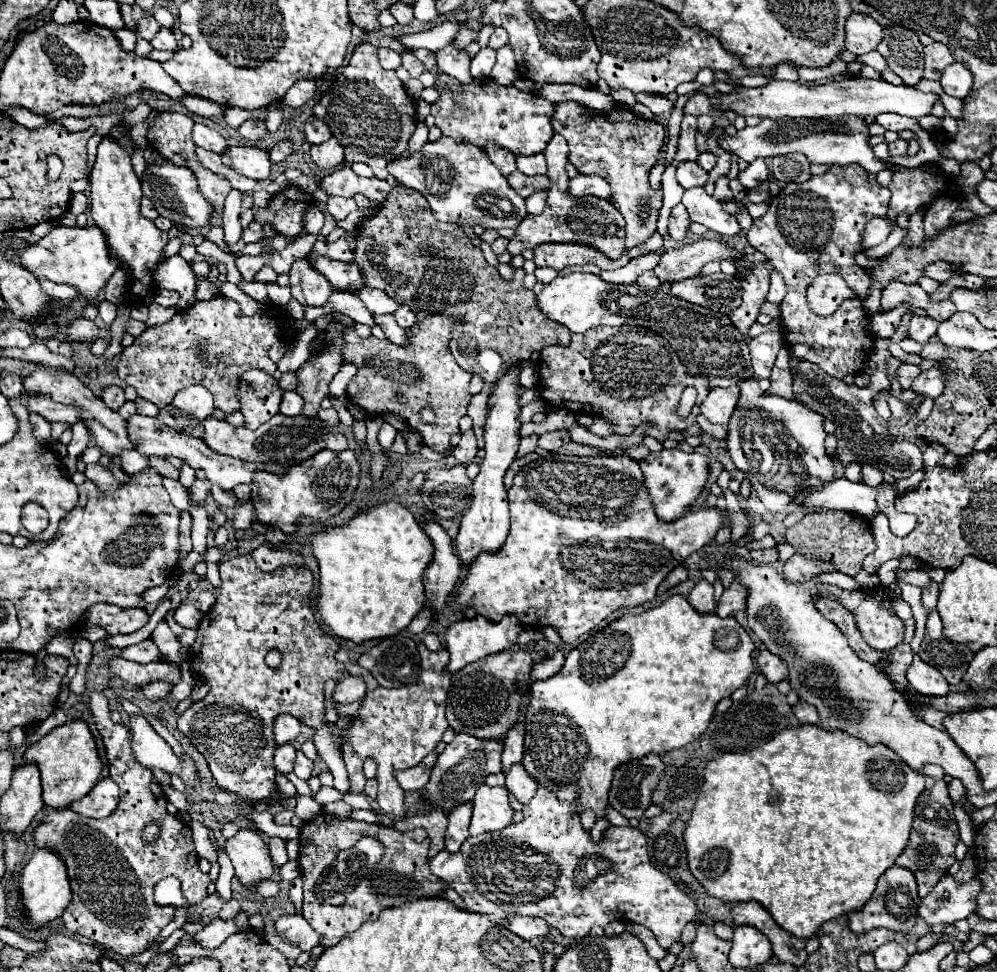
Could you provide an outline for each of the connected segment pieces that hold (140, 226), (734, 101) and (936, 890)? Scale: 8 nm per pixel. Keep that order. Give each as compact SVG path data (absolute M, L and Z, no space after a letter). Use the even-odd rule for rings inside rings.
M105 135L101 137L99 145L97 145L97 159L95 159L95 165L91 169L91 175L89 175L89 183L91 183L91 217L93 221L105 231L107 235L107 245L111 249L111 253L115 257L121 259L123 267L129 269L131 277L133 277L133 283L131 283L131 293L133 295L139 295L139 297L131 297L129 301L139 301L151 287L153 287L153 269L157 267L159 261L163 261L163 247L165 243L169 241L167 237L167 231L161 231L153 225L153 221L149 219L141 219L141 213L139 213L139 201L143 197L141 193L141 183L139 183L139 177L137 173L133 171L133 165L131 165L131 155L127 153L125 147L121 147L113 137Z
M845 79L831 81L817 87L799 85L793 81L771 81L765 87L743 89L739 93L727 93L721 97L713 97L713 105L721 105L721 109L733 109L739 115L759 115L769 119L819 119L819 117L841 117L841 115L879 115L879 113L899 113L911 119L921 119L931 115L933 105L939 101L937 93L921 93L915 87L907 85L891 85L885 79Z
M949 873L933 887L933 893L929 893L929 897L921 899L919 905L919 917L923 917L929 925L937 925L937 923L945 923L951 925L959 919L967 919L971 913L977 913L977 895L981 893L981 881L979 879L971 879L967 883L957 883Z

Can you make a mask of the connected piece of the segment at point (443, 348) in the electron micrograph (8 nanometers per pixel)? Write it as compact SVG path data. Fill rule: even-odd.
M447 315L427 317L421 325L413 325L409 329L409 347L399 347L387 339L377 339L373 335L367 339L359 339L355 329L345 329L343 357L345 361L357 365L357 375L347 385L347 397L371 415L399 415L409 427L419 431L423 443L437 453L445 453L447 449L451 449L451 437L461 433L459 419L467 413L467 405L471 401L471 373L461 369L449 351L453 325L455 321ZM395 395L403 395L405 405L395 403ZM423 405L431 405L435 409L437 419L433 425L425 425L421 421L419 411L423 409Z

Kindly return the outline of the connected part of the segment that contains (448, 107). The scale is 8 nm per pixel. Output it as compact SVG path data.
M415 49L413 53L423 61L427 71L437 73L435 89L439 91L439 99L431 105L431 115L445 137L473 143L479 149L485 149L487 143L497 143L513 155L535 155L545 149L553 135L549 121L553 103L531 91L521 91L515 85L499 85L495 79L471 79L469 83L459 83L451 75L439 71L433 51Z

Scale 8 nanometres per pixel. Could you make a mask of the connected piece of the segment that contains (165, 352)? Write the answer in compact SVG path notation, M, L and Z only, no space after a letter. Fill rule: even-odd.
M215 297L211 301L197 301L185 311L163 325L149 327L143 335L135 337L133 345L125 347L117 361L117 375L137 389L141 399L155 403L159 409L173 401L175 393L191 383L205 385L215 397L215 407L223 413L239 409L235 385L243 371L257 367L275 373L277 365L267 357L269 347L277 341L277 321L265 321L265 315L255 313L241 317L241 307L229 297ZM217 359L227 363L225 375L215 373Z

